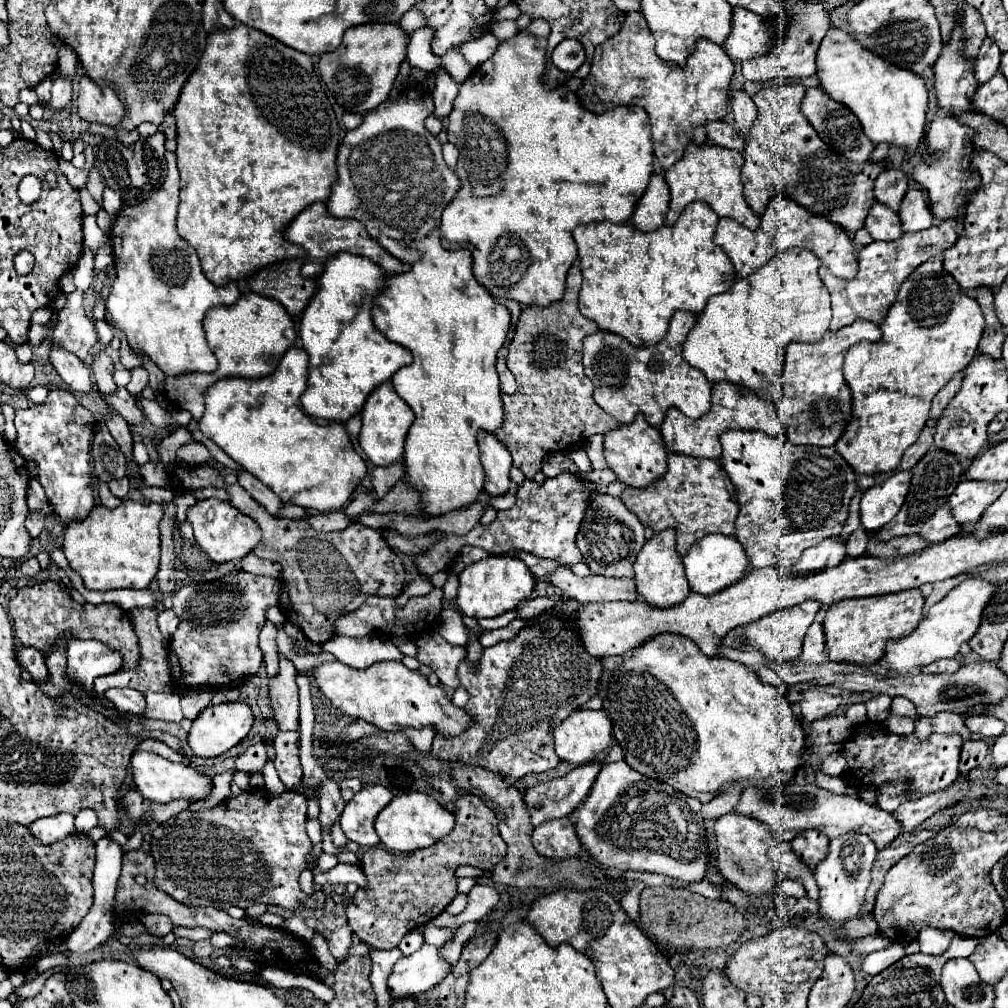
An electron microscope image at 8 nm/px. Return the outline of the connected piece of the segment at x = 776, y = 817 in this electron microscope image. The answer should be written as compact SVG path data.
M789 783L783 789L763 789L763 787L747 787L741 793L739 805L735 809L737 813L743 813L747 817L759 819L765 825L771 827L771 831L781 839L791 843L791 839L795 839L795 835L809 831L809 829L817 829L827 833L831 839L845 835L849 831L853 833L863 833L867 835L877 851L881 851L883 847L889 847L891 841L897 839L901 827L899 821L895 821L895 817L879 807L867 805L861 799L849 799L845 795L833 795L827 789L817 789L815 785L799 785L799 783Z

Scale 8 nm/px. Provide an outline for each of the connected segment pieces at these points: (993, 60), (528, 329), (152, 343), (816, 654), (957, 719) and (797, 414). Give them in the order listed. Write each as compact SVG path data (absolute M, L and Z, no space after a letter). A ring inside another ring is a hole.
M987 37L985 43L979 49L977 61L975 61L975 79L979 85L987 83L991 79L991 75L995 75L999 71L999 61L1001 61L1001 51L999 47L995 47L995 43Z
M575 263L567 273L565 297L551 307L525 307L509 345L507 367L515 375L517 393L503 395L505 423L497 439L513 455L513 465L533 479L541 471L543 457L551 451L567 451L595 433L609 433L619 423L593 401L593 385L583 373L583 339L597 331L595 323L579 313L577 297L581 269Z
M167 151L165 159L169 175L163 187L145 203L123 207L111 229L111 239L115 239L111 245L117 279L107 297L105 319L125 335L135 353L147 355L165 375L213 373L217 371L217 359L205 341L203 315L211 307L233 305L239 299L239 289L235 283L225 287L213 285L203 275L195 249L177 235L179 169L175 153Z
M817 619L809 627L805 643L803 643L803 653L801 653L799 659L807 661L807 663L825 663L825 661L829 661L827 651L825 651L825 635L823 635L821 619Z
M937 715L935 719L935 731L937 733L961 733L963 741L971 739L971 733L963 723L961 715Z
M859 319L841 331L829 331L819 343L791 343L783 365L783 401L779 417L785 423L785 437L795 445L835 445L851 419L851 393L843 379L843 357L849 347L863 339L881 339L879 325Z

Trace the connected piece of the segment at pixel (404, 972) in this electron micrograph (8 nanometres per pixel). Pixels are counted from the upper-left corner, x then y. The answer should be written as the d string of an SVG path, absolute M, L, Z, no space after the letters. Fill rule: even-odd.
M423 945L409 957L401 957L387 979L387 991L393 999L415 997L445 977L449 963L439 957L439 947Z

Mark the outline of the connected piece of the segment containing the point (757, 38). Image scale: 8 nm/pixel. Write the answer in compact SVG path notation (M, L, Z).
M735 7L731 33L723 43L723 49L731 59L755 59L759 55L771 53L771 47L775 47L775 43L779 43L779 39L783 39L783 35L787 33L787 27L789 19L785 15L779 15L777 23L773 25L767 23L765 17Z

